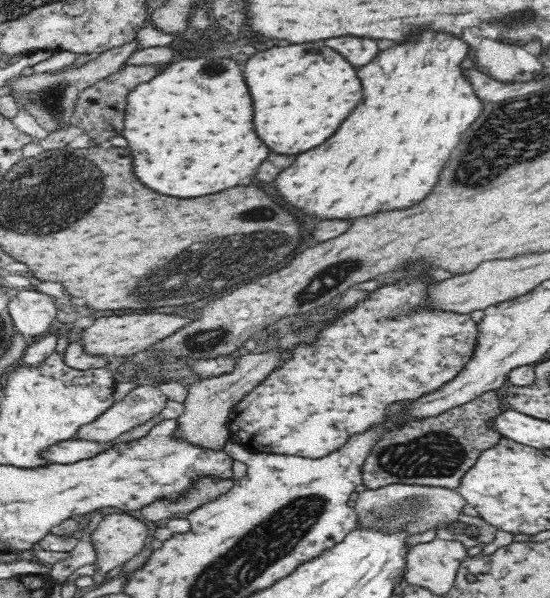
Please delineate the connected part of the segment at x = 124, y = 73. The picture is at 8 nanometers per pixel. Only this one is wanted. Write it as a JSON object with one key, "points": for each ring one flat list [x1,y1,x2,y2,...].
{"points":[[124,64,120,70,82,90,76,100,74,115,81,129,98,145,108,143,109,139,116,137,116,135,122,135,122,121,124,119,125,105,127,104,127,95,137,85,156,77,160,70,161,66,156,65]]}

